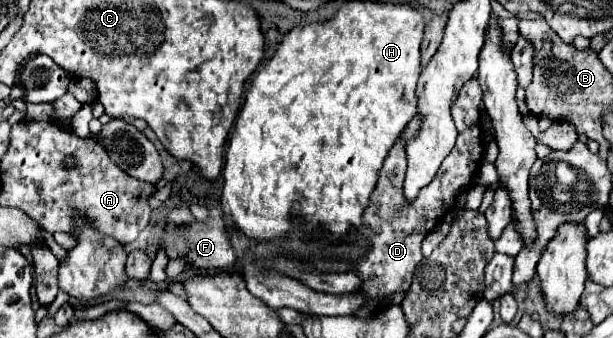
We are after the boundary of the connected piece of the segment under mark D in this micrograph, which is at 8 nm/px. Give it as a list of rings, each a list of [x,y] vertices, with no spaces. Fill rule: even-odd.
[[[470,79],[464,85],[464,91],[460,91],[460,99],[454,105],[454,121],[458,127],[458,143],[452,149],[452,153],[444,159],[436,179],[424,187],[414,203],[404,203],[404,171],[406,171],[406,155],[404,155],[404,139],[408,135],[416,135],[416,127],[420,127],[420,119],[414,117],[412,125],[406,127],[404,135],[396,141],[396,147],[388,153],[388,159],[384,161],[384,167],[380,171],[378,185],[372,193],[370,207],[364,213],[362,225],[354,231],[350,231],[346,241],[370,241],[368,255],[358,261],[354,267],[356,273],[364,277],[364,283],[360,287],[362,295],[368,295],[368,303],[356,311],[356,315],[372,315],[380,307],[376,307],[376,299],[380,295],[390,295],[392,291],[408,291],[414,269],[422,261],[420,245],[428,231],[432,231],[436,225],[440,225],[446,211],[450,211],[456,205],[456,197],[468,189],[472,177],[476,175],[480,161],[482,161],[482,131],[480,131],[480,109],[482,109],[482,95],[480,85],[476,79]]]

